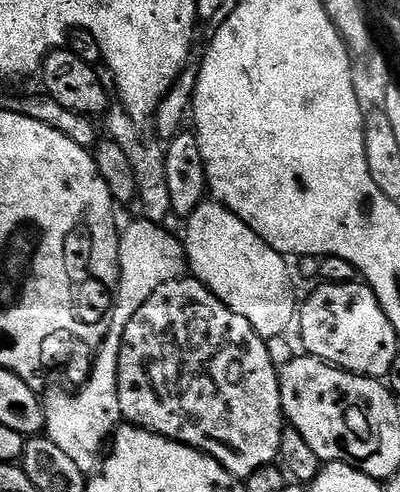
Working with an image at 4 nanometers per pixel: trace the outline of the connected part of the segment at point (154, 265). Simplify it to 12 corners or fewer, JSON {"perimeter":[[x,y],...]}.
{"perimeter":[[161,224],[121,232],[111,322],[121,328],[187,268]]}

